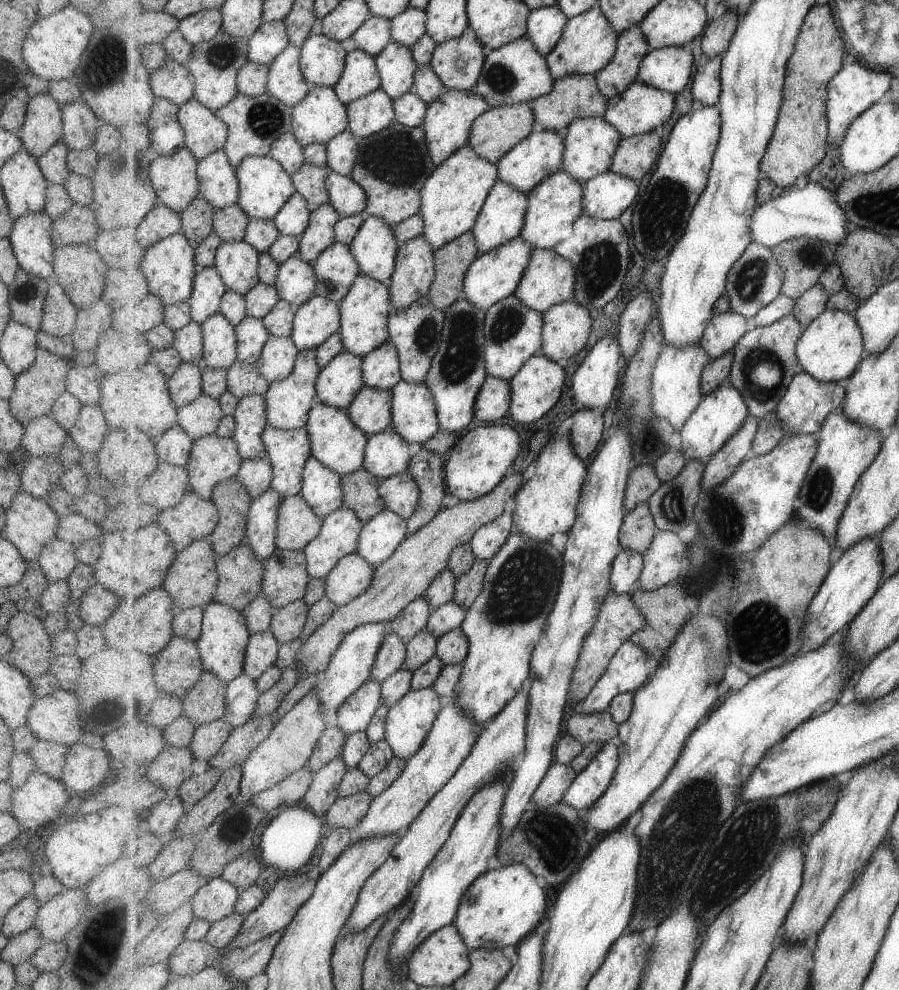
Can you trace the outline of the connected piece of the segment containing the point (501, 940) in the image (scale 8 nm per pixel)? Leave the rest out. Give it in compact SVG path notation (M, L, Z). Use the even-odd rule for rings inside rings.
M519 863L479 876L463 895L454 923L471 951L480 948L495 950L518 946L525 941L541 925L545 912L545 890L539 886L534 872L526 864Z

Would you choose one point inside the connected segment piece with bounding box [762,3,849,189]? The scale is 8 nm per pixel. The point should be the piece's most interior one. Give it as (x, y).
(800, 139)

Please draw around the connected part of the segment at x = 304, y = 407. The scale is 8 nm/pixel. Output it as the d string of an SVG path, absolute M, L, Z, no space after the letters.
M316 349L298 352L291 376L285 380L271 382L270 389L265 394L269 425L280 429L300 429L306 426L311 409L319 402L317 382L322 369L318 363Z

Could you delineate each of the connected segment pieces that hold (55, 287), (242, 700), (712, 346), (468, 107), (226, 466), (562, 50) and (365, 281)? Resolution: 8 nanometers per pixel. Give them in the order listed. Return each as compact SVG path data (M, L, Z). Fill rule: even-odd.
M58 284L49 285L44 301L38 331L45 335L69 335L76 319L76 308Z
M245 672L235 677L235 680L228 682L226 692L228 721L234 727L243 726L251 721L261 696L262 690L258 685L258 680Z
M727 294L718 300L714 314L700 344L711 359L717 360L734 350L737 343L749 332L749 324L746 316L732 310Z
M448 89L439 100L429 104L422 127L426 132L431 158L437 167L445 163L460 148L469 144L474 122L491 107L487 99L479 93L457 89Z
M215 433L194 439L187 466L190 489L211 501L214 488L224 480L234 479L243 461L237 441L233 437L222 437Z
M599 4L582 15L568 19L558 46L546 56L556 80L567 75L596 75L602 71L618 50L620 34Z
M366 274L358 276L349 294L340 302L342 308L340 333L346 352L364 357L390 340L390 310L393 308L391 302L389 284Z

